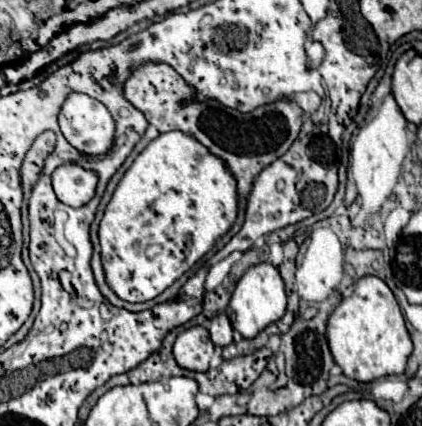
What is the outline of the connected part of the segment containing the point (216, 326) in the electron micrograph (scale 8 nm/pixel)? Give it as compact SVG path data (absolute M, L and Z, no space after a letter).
M222 313L222 315L216 315L210 323L210 339L214 345L218 347L226 347L232 343L232 325L230 325L230 319Z

